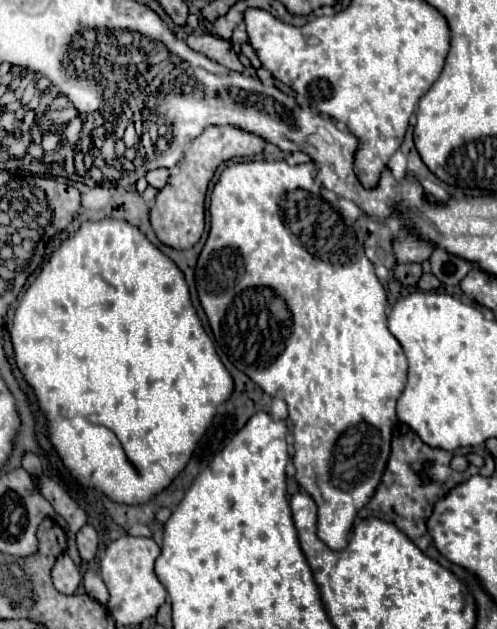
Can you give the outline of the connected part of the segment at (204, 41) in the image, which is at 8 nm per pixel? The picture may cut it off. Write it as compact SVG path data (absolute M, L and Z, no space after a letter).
M191 33L185 43L193 49L193 51L201 51L203 55L207 55L209 59L233 69L233 71L243 71L243 63L239 61L237 53L231 49L231 43L225 39L219 39L211 33L203 33L203 35L195 35Z

